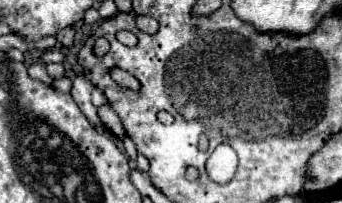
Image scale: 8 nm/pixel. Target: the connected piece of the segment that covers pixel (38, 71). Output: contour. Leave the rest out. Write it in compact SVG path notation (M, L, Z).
M36 62L36 64L28 66L28 74L30 74L32 78L36 78L36 80L42 80L42 82L46 82L46 84L52 84L52 78L48 76L46 66L44 66L42 62Z

